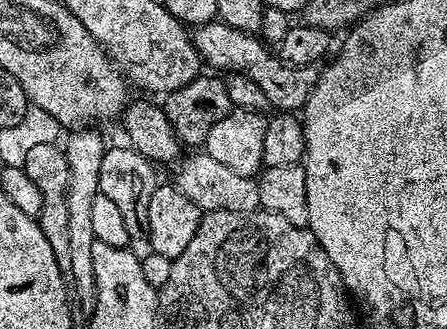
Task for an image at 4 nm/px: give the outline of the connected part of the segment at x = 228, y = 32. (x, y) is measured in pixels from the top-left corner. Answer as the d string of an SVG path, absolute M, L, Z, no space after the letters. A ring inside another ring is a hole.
M221 22L197 25L193 29L192 39L199 56L211 69L230 68L235 73L252 78L260 90L264 90L264 98L268 98L270 108L282 114L294 114L305 104L314 83L318 81L319 69L312 64L290 64L275 54L255 33L236 30Z

